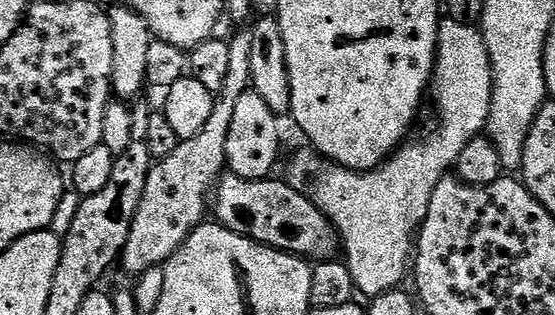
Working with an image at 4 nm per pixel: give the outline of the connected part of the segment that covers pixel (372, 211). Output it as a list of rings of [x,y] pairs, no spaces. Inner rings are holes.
[[[449,17],[443,18],[438,24],[438,53],[432,76],[432,99],[434,95],[434,107],[438,110],[438,132],[435,135],[428,136],[423,143],[407,142],[373,171],[353,171],[341,167],[339,163],[319,155],[309,145],[303,145],[291,157],[284,174],[285,183],[292,185],[292,189],[302,195],[309,195],[334,223],[344,252],[345,265],[352,273],[355,292],[361,296],[383,295],[403,286],[402,278],[408,275],[408,264],[412,259],[418,228],[428,213],[428,205],[432,205],[432,193],[436,193],[436,185],[440,185],[440,181],[455,170],[460,152],[468,146],[468,141],[485,132],[488,113],[492,109],[493,84],[494,70],[481,30],[474,25],[452,21]]]

